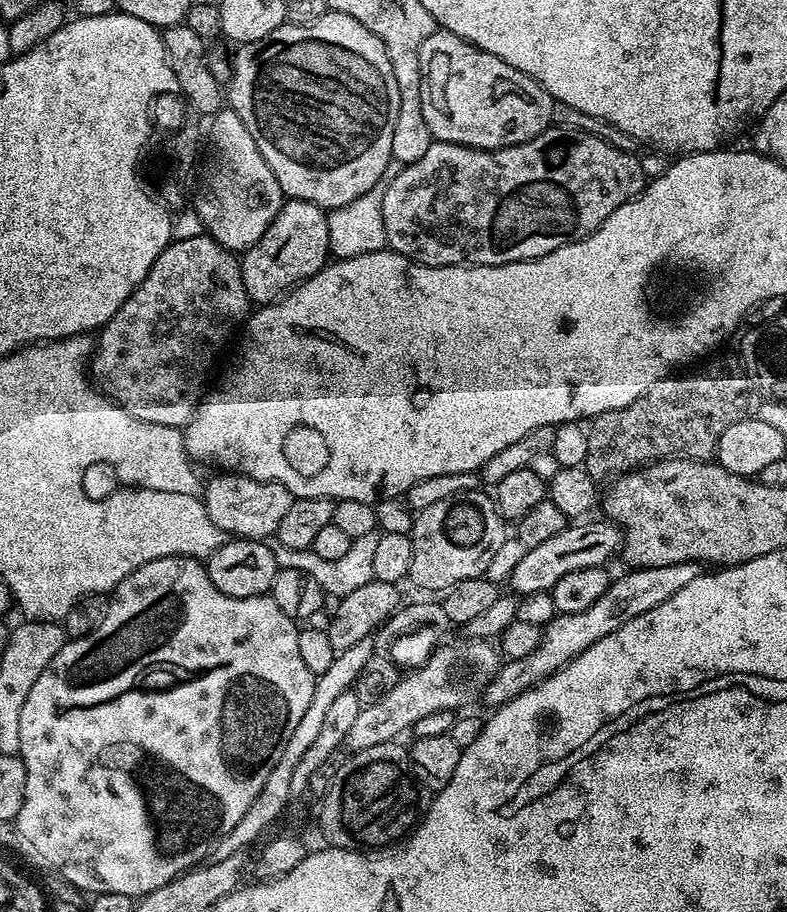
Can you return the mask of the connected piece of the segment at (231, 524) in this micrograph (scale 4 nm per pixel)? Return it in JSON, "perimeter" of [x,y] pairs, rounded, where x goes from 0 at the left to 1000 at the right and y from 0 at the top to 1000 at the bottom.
{"perimeter":[[[285,518],[274,520],[269,527],[266,525],[260,530],[257,547],[272,577],[277,577],[291,589],[341,590],[353,581],[353,572],[358,572],[363,559],[368,559],[374,545],[358,532],[348,531],[344,526],[324,526],[316,522],[306,522],[302,518]]]}

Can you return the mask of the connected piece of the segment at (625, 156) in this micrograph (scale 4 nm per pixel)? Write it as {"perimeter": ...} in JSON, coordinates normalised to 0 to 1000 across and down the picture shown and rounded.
{"perimeter":[[[703,138],[689,147],[684,147],[684,151],[673,151],[673,156],[663,156],[658,160],[643,160],[642,162],[598,162],[577,156],[550,152],[546,164],[541,164],[541,169],[536,169],[536,173],[531,173],[531,178],[512,181],[506,195],[488,202],[485,248],[490,248],[492,271],[516,283],[530,285],[532,289],[540,289],[548,294],[582,292],[583,289],[633,292],[659,285],[677,285],[709,274],[709,270],[719,270],[724,265],[751,259],[753,254],[762,251],[765,243],[770,243],[770,239],[775,239],[775,235],[780,235],[780,230],[785,230],[785,226],[812,215],[820,201],[818,188],[812,174],[804,168],[781,162],[775,156],[770,156],[755,147],[737,145],[733,140]]]}

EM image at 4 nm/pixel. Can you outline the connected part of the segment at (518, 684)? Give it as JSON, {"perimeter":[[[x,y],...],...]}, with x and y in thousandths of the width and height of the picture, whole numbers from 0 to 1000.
{"perimeter":[[[856,616],[856,621],[826,621],[825,623],[804,623],[794,626],[794,632],[783,632],[778,640],[746,669],[734,669],[734,673],[708,675],[690,689],[686,703],[673,717],[666,721],[640,724],[625,747],[615,753],[612,760],[614,771],[621,772],[621,777],[629,779],[635,773],[658,765],[668,757],[684,752],[694,743],[699,743],[709,735],[714,735],[726,724],[734,721],[740,713],[750,713],[760,700],[770,700],[770,695],[780,695],[785,686],[811,678],[811,673],[821,673],[821,669],[831,669],[831,664],[841,664],[846,656],[856,656],[867,643],[882,638],[882,634],[892,630],[891,620],[882,616]]]}

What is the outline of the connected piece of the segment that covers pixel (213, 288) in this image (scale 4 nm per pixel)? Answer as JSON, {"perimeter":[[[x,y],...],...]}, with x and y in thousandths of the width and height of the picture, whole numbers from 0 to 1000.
{"perimeter":[[[263,257],[253,258],[234,259],[230,263],[229,260],[220,262],[219,266],[211,270],[211,274],[206,274],[206,279],[201,279],[196,292],[191,292],[186,305],[180,305],[180,309],[170,318],[170,322],[165,322],[165,327],[160,327],[160,331],[155,331],[150,344],[145,344],[145,349],[140,349],[140,353],[126,361],[125,372],[119,377],[119,389],[114,395],[116,411],[133,434],[146,439],[152,446],[159,447],[170,458],[184,461],[192,465],[205,465],[212,469],[233,470],[240,458],[249,453],[249,446],[254,443],[262,430],[259,420],[263,419],[264,411],[268,410],[269,402],[273,401],[274,394],[280,390],[280,385],[288,379],[290,372],[299,364],[301,367],[302,361],[314,352],[318,345],[318,330],[313,322],[313,314],[307,310],[307,296],[305,295],[301,277],[290,272],[283,272],[269,259]]]}

